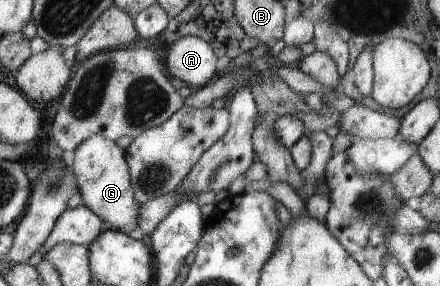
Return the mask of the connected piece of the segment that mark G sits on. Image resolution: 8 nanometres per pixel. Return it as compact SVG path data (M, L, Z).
M101 134L91 136L85 143L77 146L71 168L77 178L84 206L89 206L97 216L101 216L101 220L107 222L111 229L127 234L134 240L145 238L143 232L137 228L140 204L135 198L136 192L133 192L127 153L115 141L108 140Z

